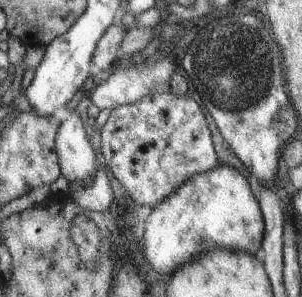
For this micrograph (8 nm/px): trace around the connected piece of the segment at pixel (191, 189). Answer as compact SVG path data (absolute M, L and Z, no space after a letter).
M217 164L210 170L192 175L182 186L162 199L144 221L142 239L137 243L140 252L150 264L152 270L160 274L164 280L183 262L198 256L200 253L212 250L214 247L224 247L232 251L240 251L249 255L256 254L262 238L262 217L256 198L250 192L248 182L242 174L238 174L232 167Z

